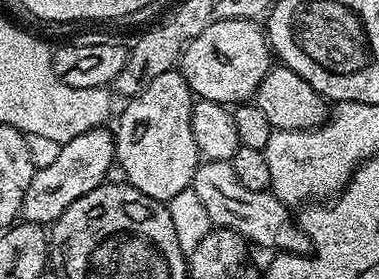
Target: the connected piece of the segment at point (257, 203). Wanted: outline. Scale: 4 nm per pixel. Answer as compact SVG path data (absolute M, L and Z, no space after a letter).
M228 161L202 162L193 176L192 189L203 203L207 215L214 226L235 230L250 244L257 244L267 249L272 246L278 252L295 253L306 256L312 252L312 241L302 231L300 224L291 219L290 208L270 190L250 191L239 183L235 171Z

